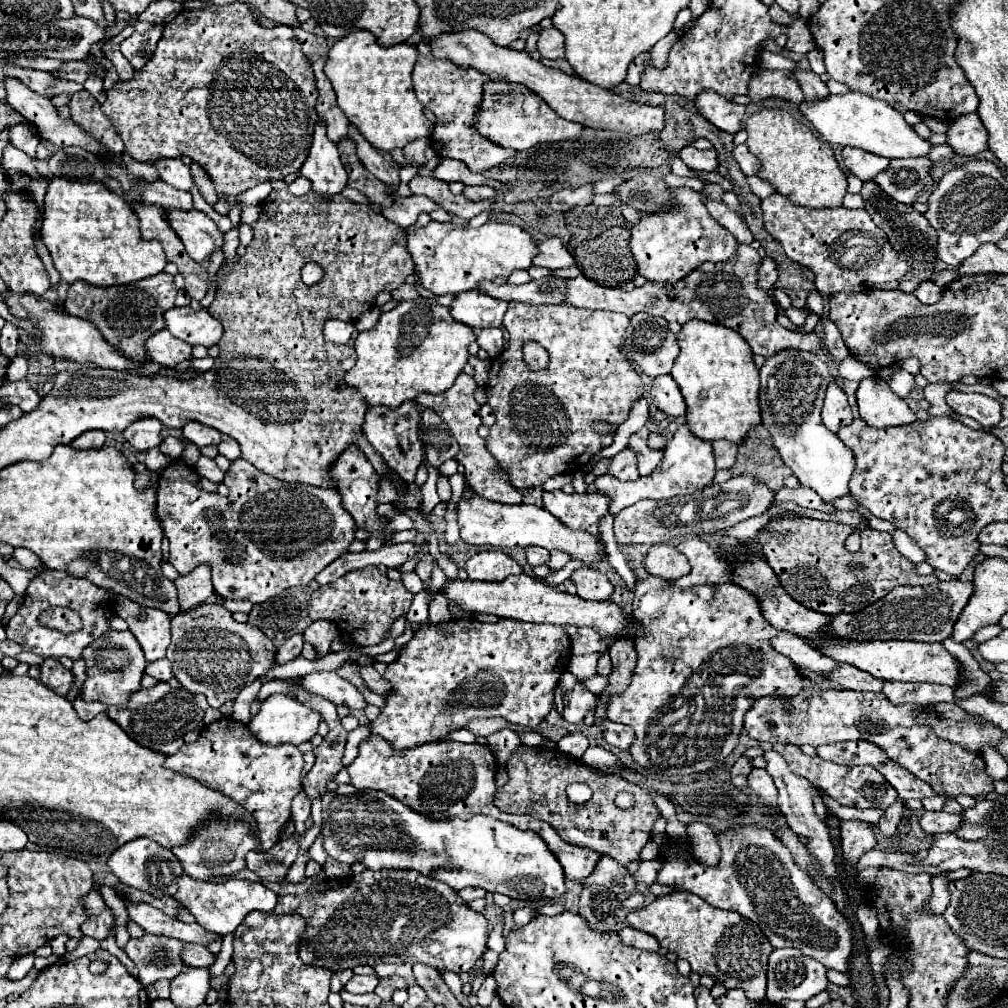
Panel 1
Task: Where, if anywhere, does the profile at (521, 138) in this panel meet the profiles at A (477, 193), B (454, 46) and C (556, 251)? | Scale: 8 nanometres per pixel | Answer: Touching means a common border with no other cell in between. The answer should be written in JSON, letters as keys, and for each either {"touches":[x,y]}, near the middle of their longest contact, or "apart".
{"A":"apart","B":{"touches":[541,98]},"C":"apart"}

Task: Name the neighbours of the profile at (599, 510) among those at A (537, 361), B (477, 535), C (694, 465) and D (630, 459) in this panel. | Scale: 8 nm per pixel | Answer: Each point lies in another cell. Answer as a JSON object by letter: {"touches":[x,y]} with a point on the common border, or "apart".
{"A":"apart","B":{"touches":[567,526]},"C":{"touches":[609,496]},"D":"apart"}

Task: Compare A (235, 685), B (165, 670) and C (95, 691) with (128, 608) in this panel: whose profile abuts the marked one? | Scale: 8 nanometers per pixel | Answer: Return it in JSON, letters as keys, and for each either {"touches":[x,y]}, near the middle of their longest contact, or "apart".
{"A":{"touches":[170,636]},"B":{"touches":[156,660]},"C":{"touches":[138,645]}}

